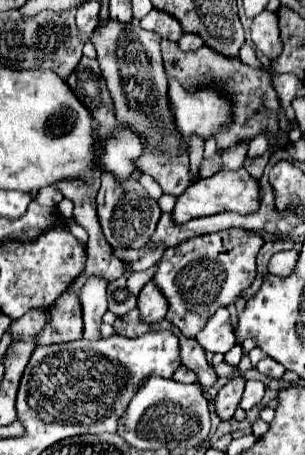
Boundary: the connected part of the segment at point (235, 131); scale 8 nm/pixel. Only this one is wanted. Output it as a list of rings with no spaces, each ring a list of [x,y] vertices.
[[[161,39],[161,53],[163,53],[163,63],[165,63],[167,73],[171,77],[177,77],[185,87],[197,87],[197,85],[209,81],[209,83],[219,85],[221,89],[225,89],[229,93],[229,97],[233,97],[235,123],[227,131],[217,133],[215,139],[217,139],[219,149],[229,149],[243,141],[251,141],[259,133],[265,133],[267,137],[283,133],[279,127],[279,121],[277,121],[277,115],[281,109],[279,97],[271,85],[271,75],[265,69],[249,67],[239,57],[225,57],[223,53],[209,49],[207,45],[185,53],[185,51],[177,49],[177,43]]]

